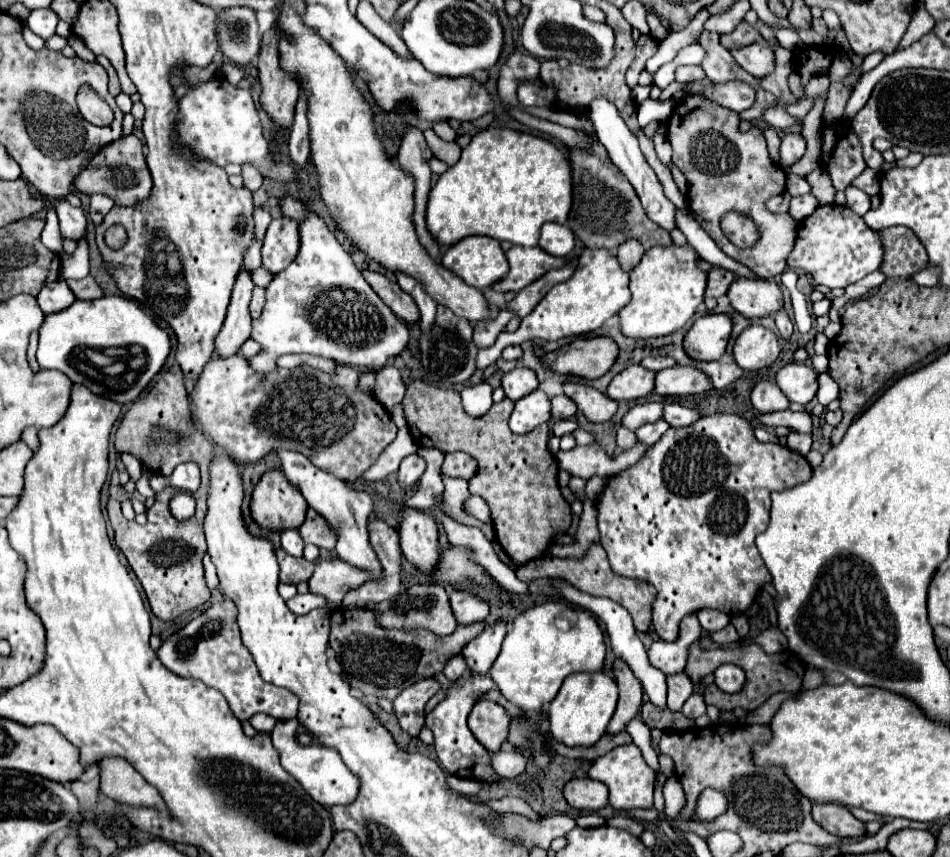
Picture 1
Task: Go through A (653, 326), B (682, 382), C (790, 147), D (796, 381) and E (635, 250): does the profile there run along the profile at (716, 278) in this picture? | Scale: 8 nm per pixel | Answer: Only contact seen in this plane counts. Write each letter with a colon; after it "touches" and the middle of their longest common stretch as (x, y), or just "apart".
A: touches (705, 287)
B: apart
C: apart
D: apart
E: apart

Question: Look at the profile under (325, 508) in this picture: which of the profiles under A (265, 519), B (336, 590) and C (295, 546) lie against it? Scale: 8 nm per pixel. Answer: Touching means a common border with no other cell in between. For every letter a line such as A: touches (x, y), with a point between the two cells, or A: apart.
A: touches (294, 486)
B: touches (354, 566)
C: apart

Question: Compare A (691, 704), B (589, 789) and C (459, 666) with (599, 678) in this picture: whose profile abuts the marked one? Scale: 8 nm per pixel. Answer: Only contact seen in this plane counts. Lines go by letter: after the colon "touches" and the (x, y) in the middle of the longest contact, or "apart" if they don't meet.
A: apart
B: apart
C: apart

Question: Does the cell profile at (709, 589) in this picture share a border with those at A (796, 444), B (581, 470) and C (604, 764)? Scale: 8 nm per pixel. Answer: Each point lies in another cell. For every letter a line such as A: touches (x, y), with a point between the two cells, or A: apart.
A: touches (795, 451)
B: touches (628, 467)
C: apart

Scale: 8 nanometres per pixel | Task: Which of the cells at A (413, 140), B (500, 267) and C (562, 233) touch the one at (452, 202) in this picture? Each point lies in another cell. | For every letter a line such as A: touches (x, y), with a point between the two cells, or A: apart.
A: touches (425, 221)
B: touches (471, 235)
C: touches (547, 222)

